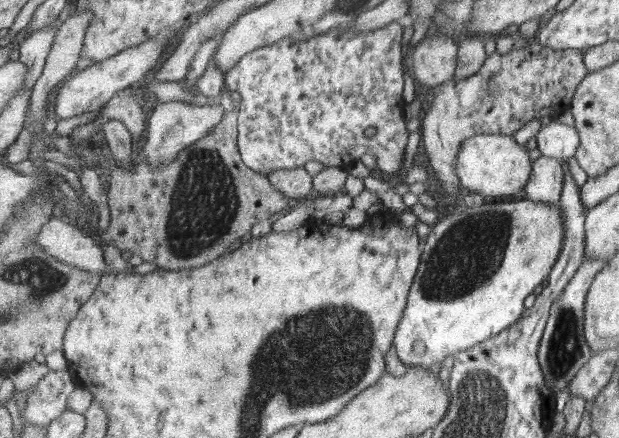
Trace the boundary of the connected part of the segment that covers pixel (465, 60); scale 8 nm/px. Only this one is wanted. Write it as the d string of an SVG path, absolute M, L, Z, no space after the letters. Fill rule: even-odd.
M475 35L459 38L459 65L455 77L472 77L482 71L488 57L485 40L485 37Z

